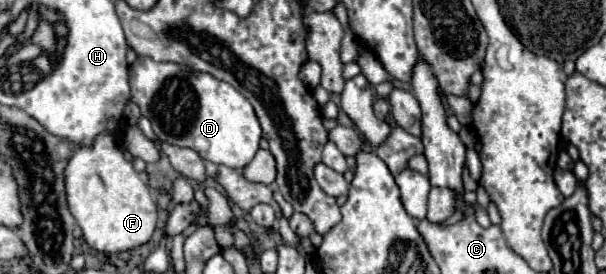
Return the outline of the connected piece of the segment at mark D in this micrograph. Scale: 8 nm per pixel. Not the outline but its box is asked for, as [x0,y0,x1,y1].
[130,56,262,170]

